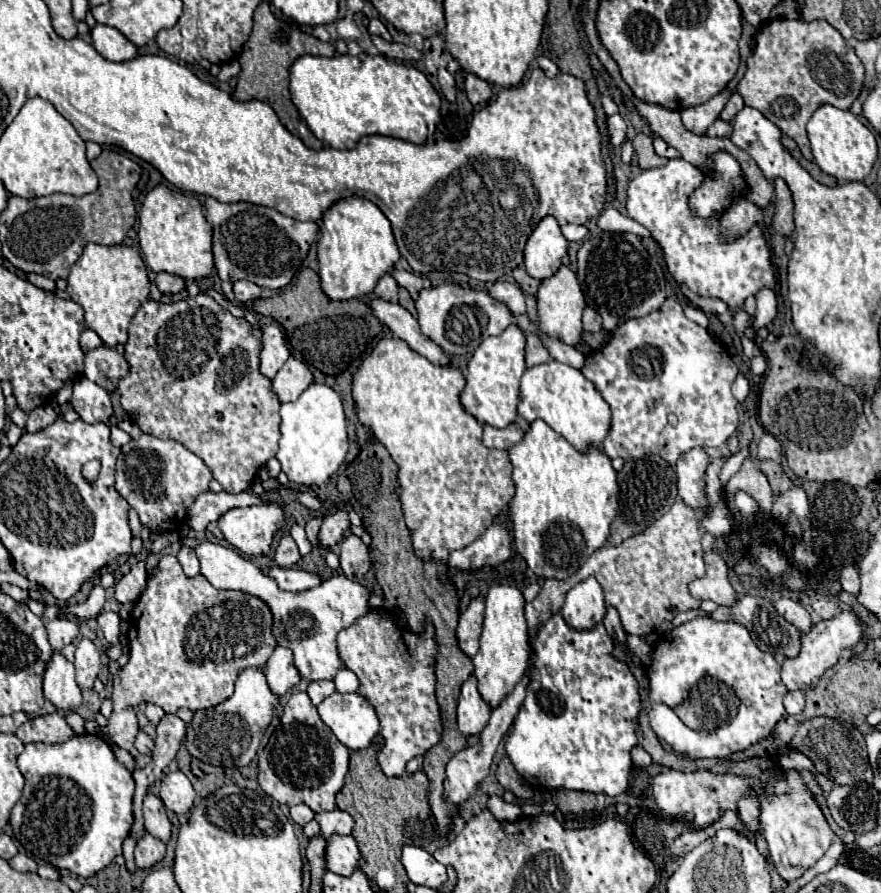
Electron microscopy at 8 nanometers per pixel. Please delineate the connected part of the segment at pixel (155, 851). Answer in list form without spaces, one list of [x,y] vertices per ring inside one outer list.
[[[146,833],[134,849],[138,869],[150,869],[158,861],[162,861],[164,855],[166,855],[166,845],[162,841],[158,841],[156,837],[152,837],[150,833]]]

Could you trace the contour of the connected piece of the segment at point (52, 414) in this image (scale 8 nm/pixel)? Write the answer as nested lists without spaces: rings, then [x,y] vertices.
[[[50,405],[36,407],[36,409],[32,409],[32,411],[28,413],[28,421],[26,421],[24,431],[26,431],[26,433],[36,433],[36,431],[52,425],[56,419],[58,419],[58,413],[56,413]]]

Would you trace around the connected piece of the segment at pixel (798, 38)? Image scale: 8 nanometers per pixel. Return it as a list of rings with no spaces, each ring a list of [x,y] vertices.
[[[772,19],[760,27],[756,47],[748,57],[748,69],[736,91],[744,97],[748,107],[764,113],[764,117],[768,117],[784,135],[792,137],[806,159],[812,159],[806,137],[808,119],[824,103],[850,109],[852,101],[862,89],[862,81],[862,61],[828,21]]]

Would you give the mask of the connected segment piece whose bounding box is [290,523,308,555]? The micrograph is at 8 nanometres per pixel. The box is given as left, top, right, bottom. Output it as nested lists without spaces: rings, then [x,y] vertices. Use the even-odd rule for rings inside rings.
[[[294,523],[294,525],[290,527],[290,535],[292,535],[292,539],[296,541],[296,545],[298,545],[300,553],[302,553],[302,555],[306,555],[306,541],[308,541],[308,537],[306,537],[304,527],[302,527],[302,525],[298,525],[298,523]]]

